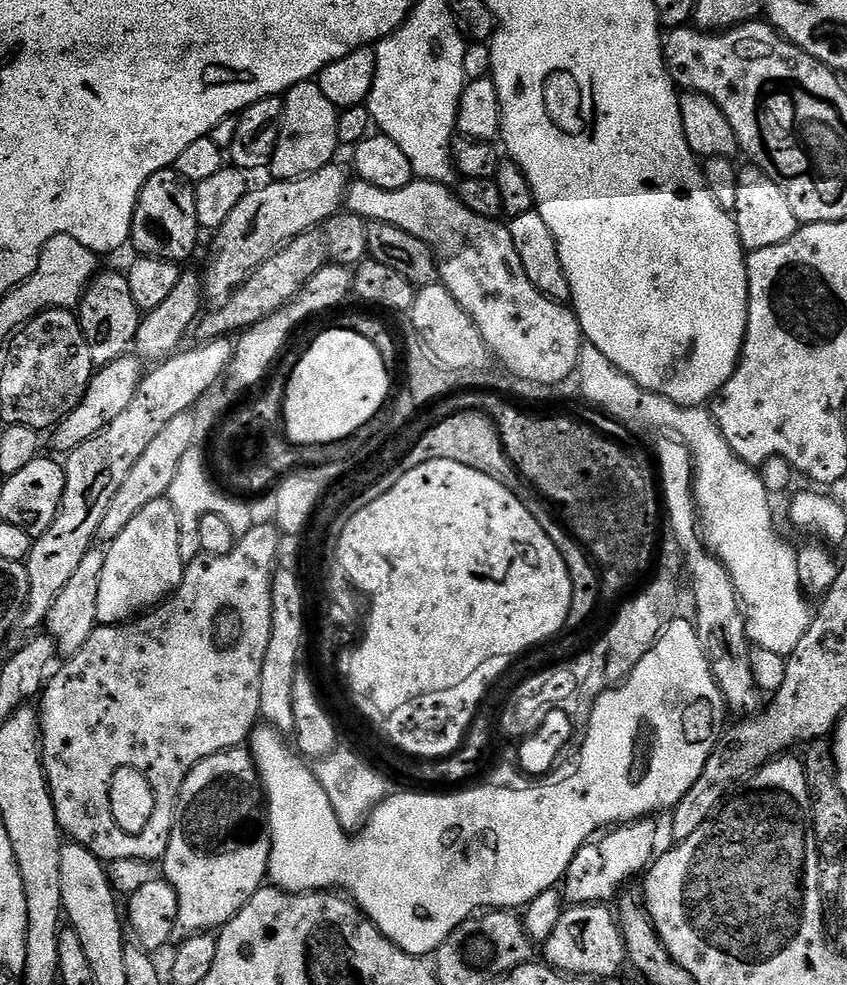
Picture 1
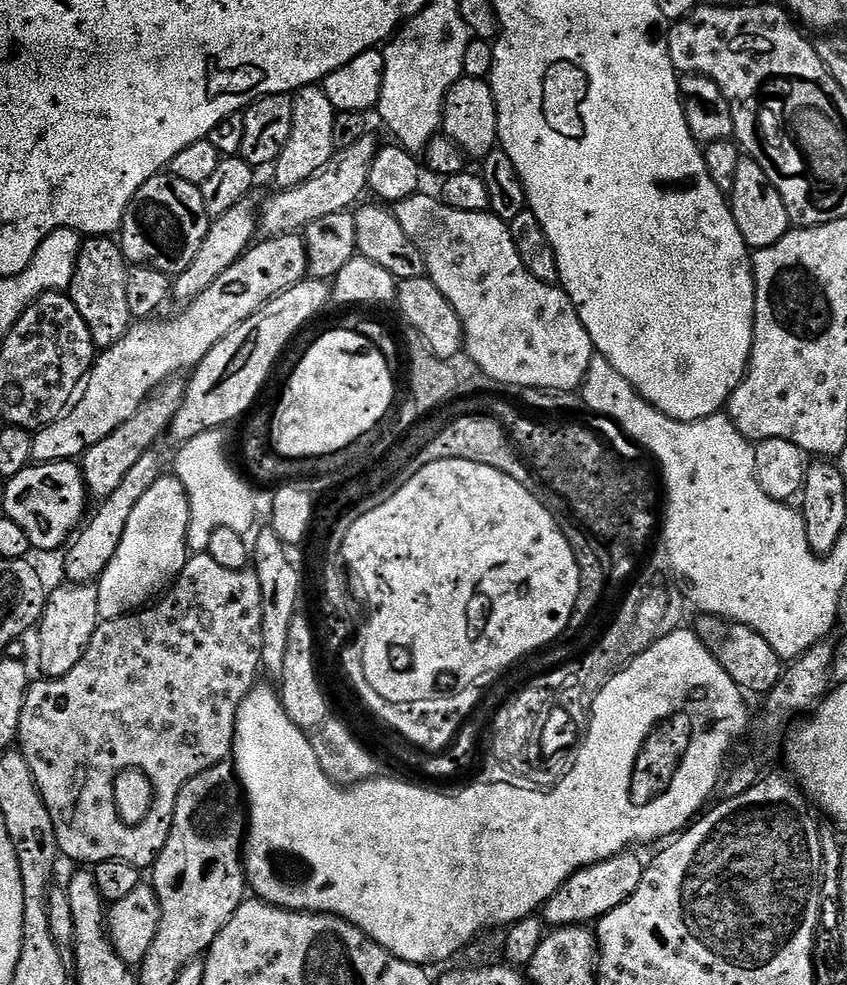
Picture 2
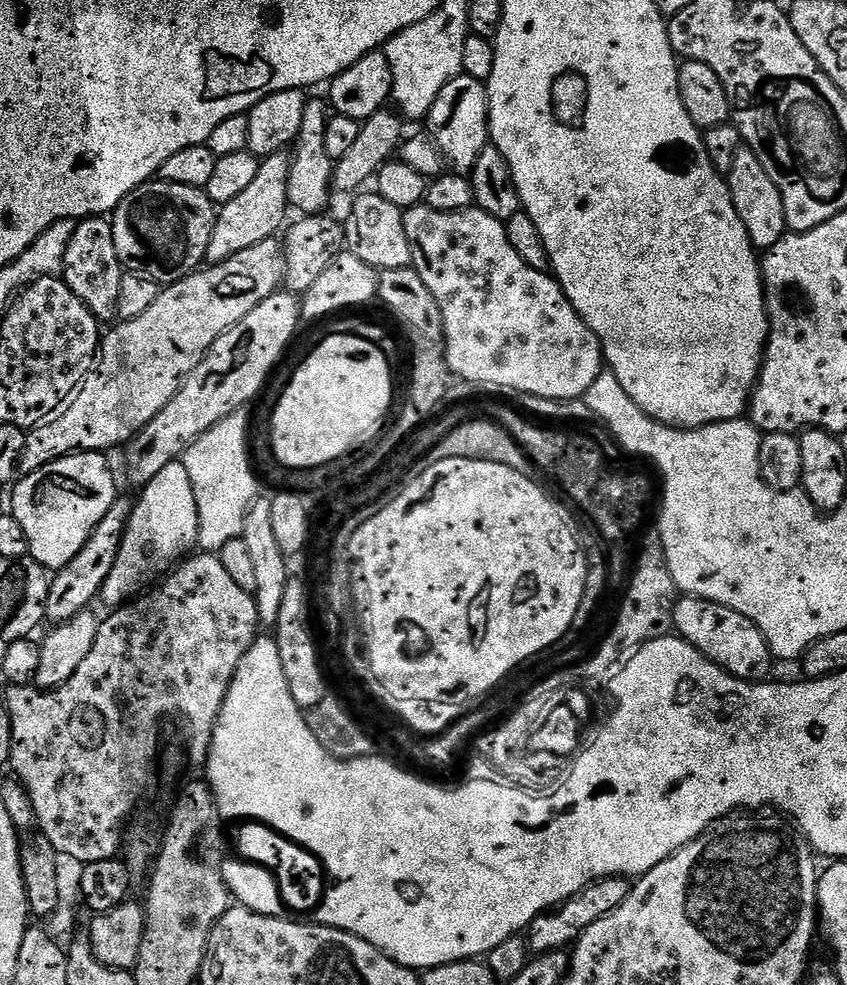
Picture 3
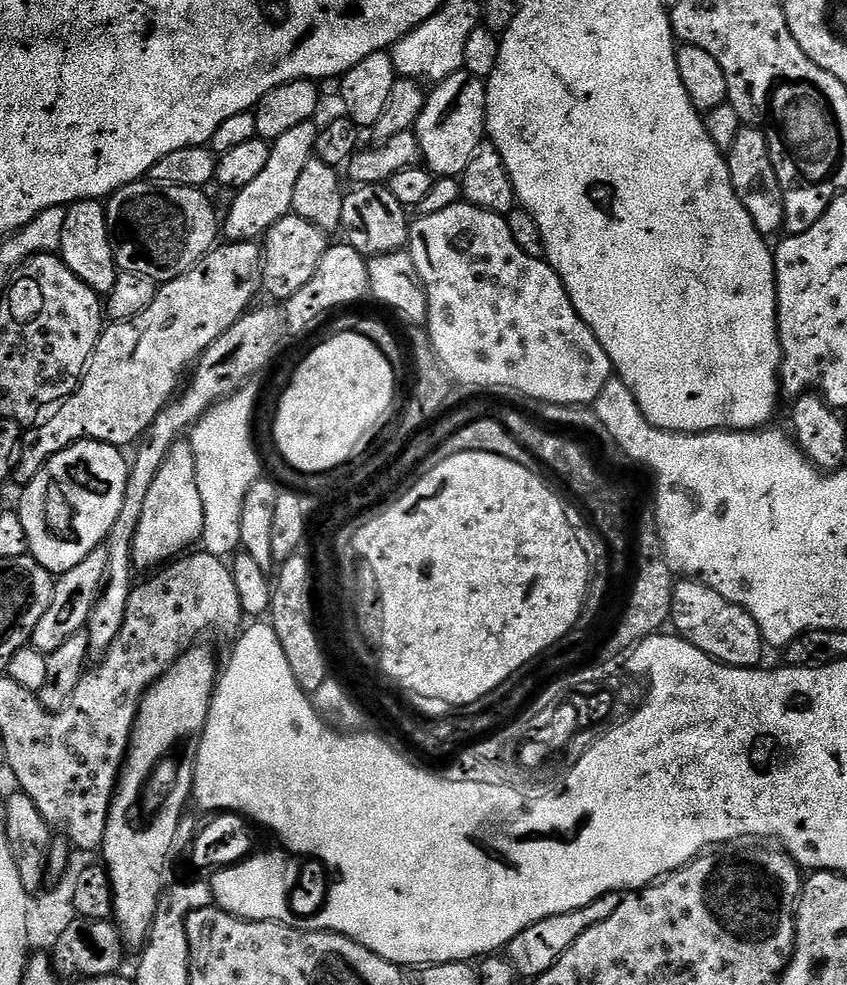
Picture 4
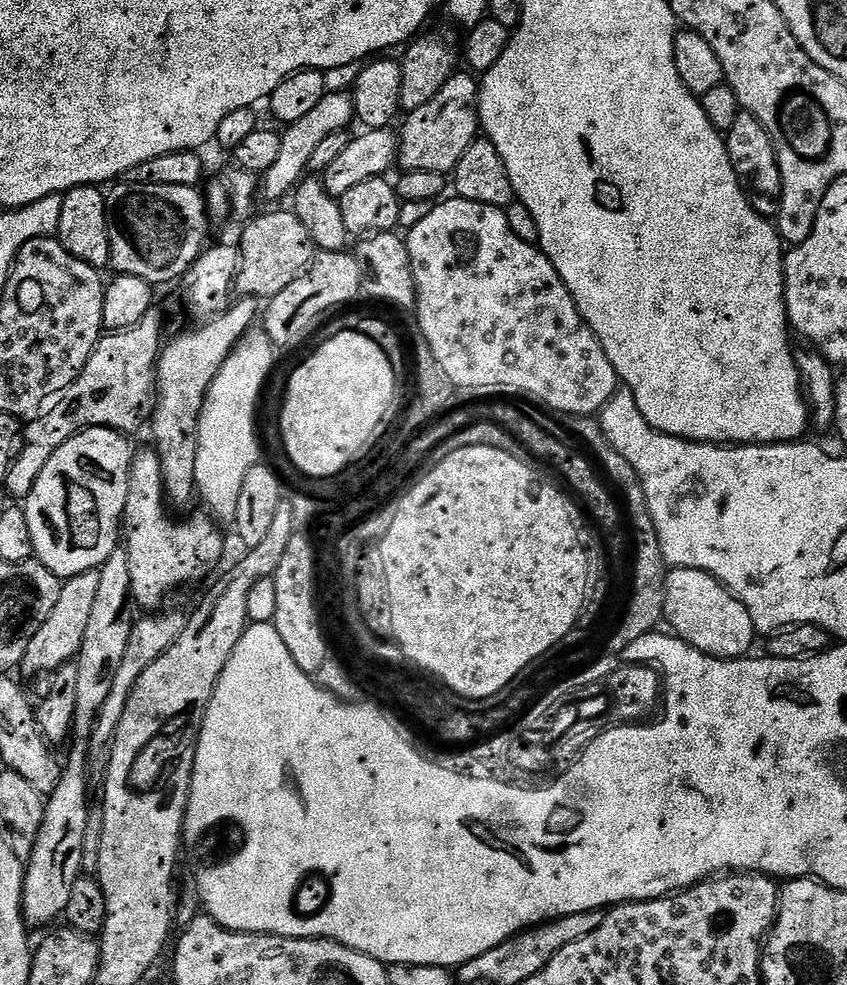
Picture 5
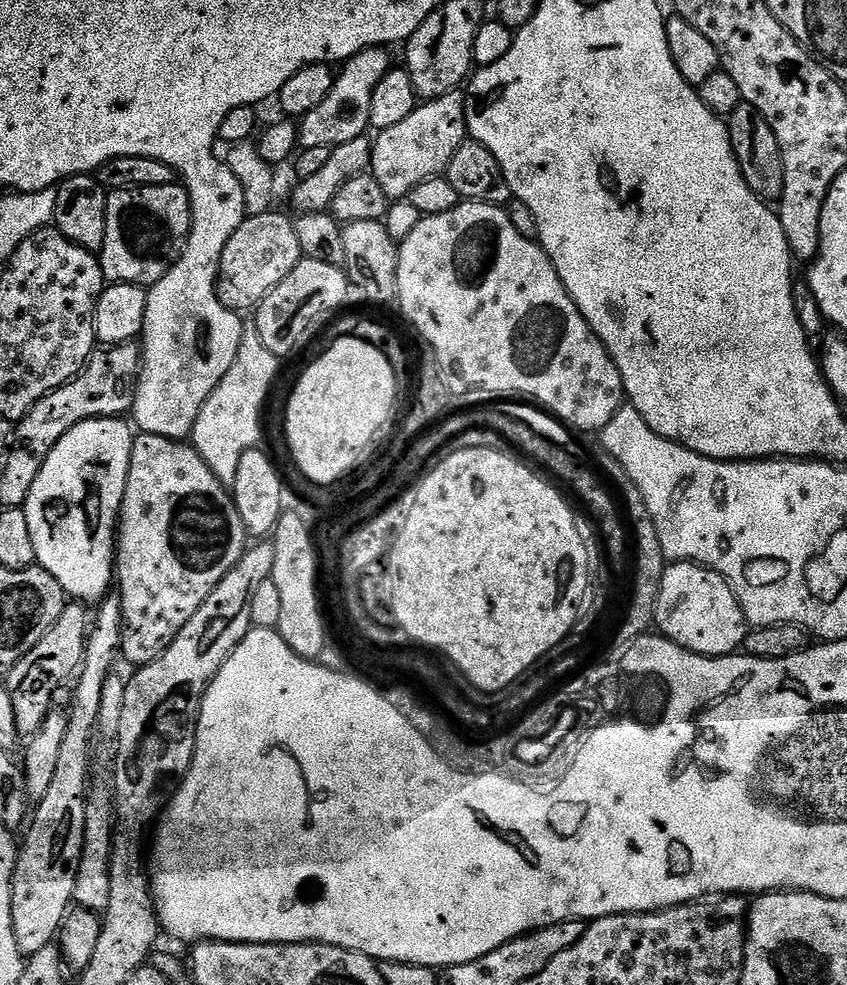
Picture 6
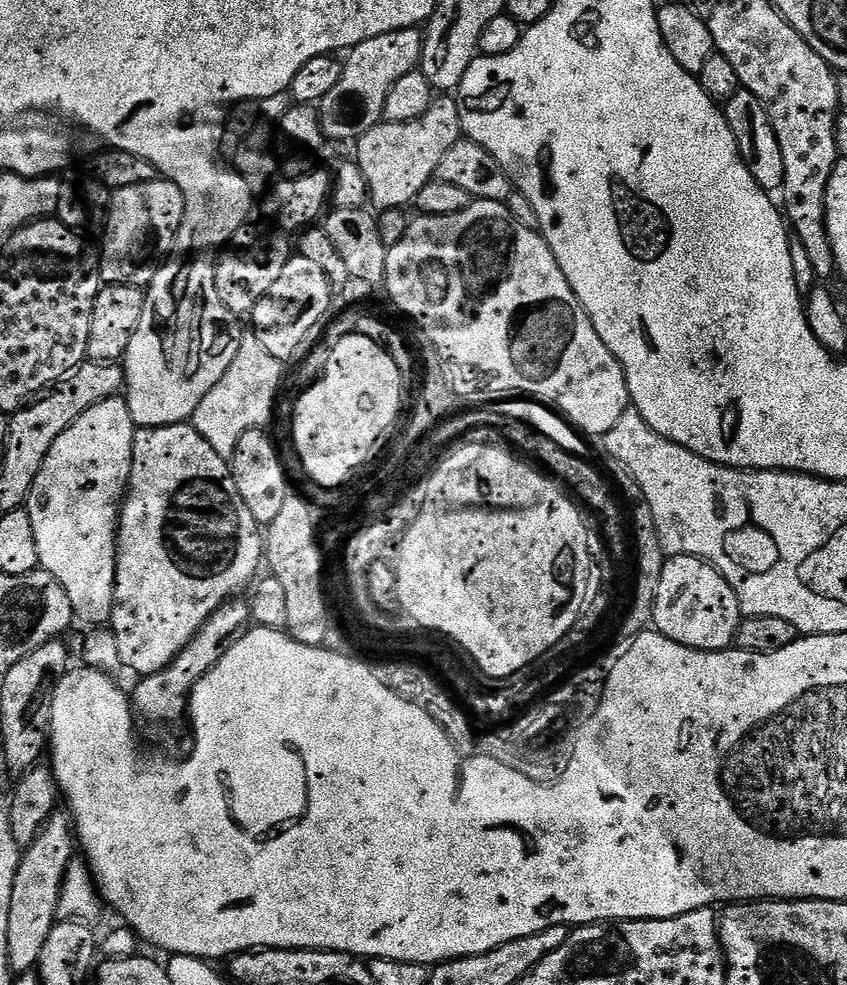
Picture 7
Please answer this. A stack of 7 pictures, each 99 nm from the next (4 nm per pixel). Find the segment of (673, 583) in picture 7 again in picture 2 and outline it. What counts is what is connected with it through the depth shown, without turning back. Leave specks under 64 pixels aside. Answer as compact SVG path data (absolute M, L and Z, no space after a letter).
M701 615L699 619L700 621L694 625L697 638L707 646L710 654L714 654L722 670L726 670L726 674L734 678L737 686L748 694L771 692L772 687L779 682L780 676L784 673L786 664L778 654L774 654L770 642L766 642L762 634L750 630L750 626L734 624L718 616Z

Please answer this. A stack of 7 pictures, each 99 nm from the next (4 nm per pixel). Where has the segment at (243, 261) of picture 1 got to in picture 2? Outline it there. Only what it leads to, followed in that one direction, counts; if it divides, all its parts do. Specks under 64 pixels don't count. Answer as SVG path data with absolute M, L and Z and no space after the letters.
M363 136L358 138L358 142L354 142L354 146L339 149L332 155L328 165L306 182L293 188L273 191L273 196L264 205L261 203L258 208L259 235L264 238L275 238L292 234L308 228L310 222L318 222L318 218L349 211L361 199L359 196L368 192L370 166L374 162L378 147L378 141L374 136Z

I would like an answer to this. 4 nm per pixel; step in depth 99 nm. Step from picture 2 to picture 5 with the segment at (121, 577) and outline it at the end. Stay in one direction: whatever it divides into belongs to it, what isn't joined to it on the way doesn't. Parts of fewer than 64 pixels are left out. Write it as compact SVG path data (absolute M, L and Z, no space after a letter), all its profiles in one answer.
M248 308L245 312L229 310L209 319L201 328L192 328L181 336L167 341L160 351L160 361L156 363L156 382L154 385L154 407L150 413L150 428L156 439L154 451L160 458L160 473L164 479L164 494L169 505L188 504L197 495L194 462L198 462L198 426L206 394L218 374L218 370L226 362L228 355L235 350L236 344L244 337L245 332L257 323L258 312Z

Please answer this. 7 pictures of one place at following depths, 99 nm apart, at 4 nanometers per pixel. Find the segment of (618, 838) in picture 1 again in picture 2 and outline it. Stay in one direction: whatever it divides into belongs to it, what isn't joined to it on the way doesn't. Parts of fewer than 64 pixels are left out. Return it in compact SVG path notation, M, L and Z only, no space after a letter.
M632 850L620 852L617 856L611 856L609 860L577 868L574 874L570 874L570 878L566 878L564 885L539 909L540 919L549 929L565 928L571 924L588 926L610 914L610 910L618 910L618 906L622 906L622 902L626 902L630 894L634 894L634 890L638 890L638 885L642 883L646 864L634 853Z

